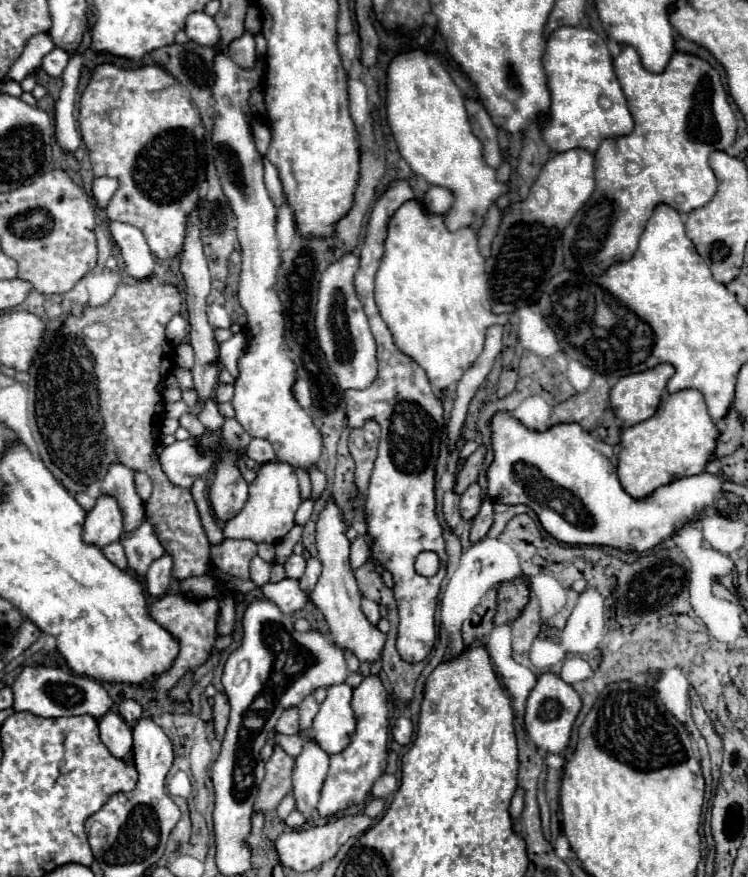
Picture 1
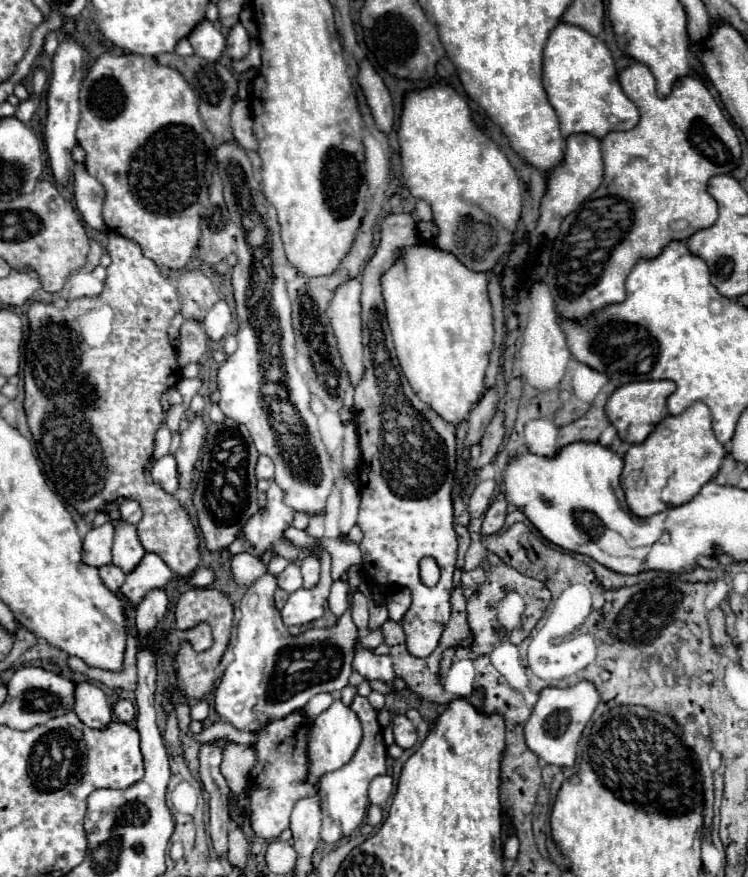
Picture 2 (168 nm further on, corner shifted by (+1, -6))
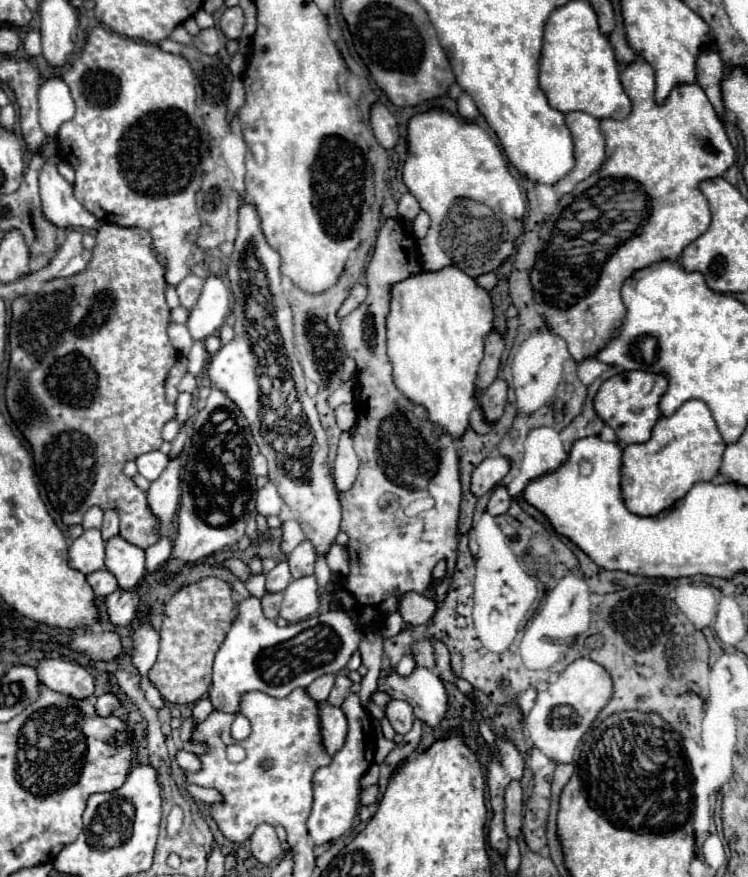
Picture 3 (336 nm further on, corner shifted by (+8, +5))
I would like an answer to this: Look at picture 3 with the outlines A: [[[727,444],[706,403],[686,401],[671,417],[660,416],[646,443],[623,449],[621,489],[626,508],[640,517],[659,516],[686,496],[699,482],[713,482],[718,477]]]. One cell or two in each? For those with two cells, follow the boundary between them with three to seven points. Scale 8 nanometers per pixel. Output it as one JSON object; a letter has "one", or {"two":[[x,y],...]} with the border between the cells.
{"A":"one"}

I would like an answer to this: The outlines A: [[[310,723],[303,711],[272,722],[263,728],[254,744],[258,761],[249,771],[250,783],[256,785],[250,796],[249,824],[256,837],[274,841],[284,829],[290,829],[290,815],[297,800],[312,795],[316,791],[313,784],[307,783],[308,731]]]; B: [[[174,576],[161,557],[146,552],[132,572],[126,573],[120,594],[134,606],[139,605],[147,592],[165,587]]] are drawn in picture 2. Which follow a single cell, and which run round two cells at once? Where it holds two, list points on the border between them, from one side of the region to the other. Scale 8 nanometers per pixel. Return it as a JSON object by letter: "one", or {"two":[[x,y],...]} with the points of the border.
{"A":"one","B":"one"}

